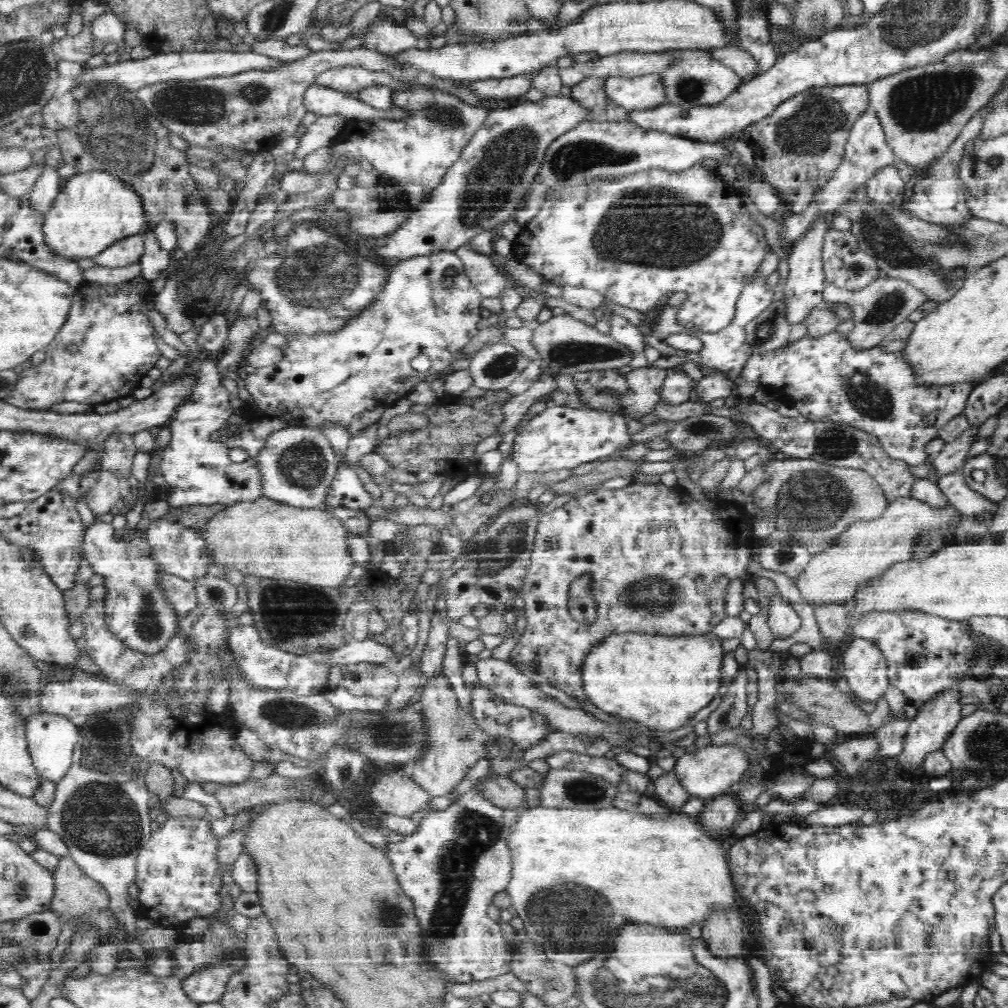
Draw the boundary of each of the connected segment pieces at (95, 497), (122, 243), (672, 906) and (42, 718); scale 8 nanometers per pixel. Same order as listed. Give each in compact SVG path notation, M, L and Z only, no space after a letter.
M102 471L100 480L92 490L88 491L87 504L92 513L98 517L101 514L108 514L120 497L120 489L122 488L122 481L114 474Z
M145 230L138 231L126 238L120 239L115 245L107 248L94 260L100 266L108 268L118 268L118 266L128 266L139 262L143 254L143 244L145 242Z
M541 804L534 808L524 808L518 812L516 820L512 822L512 826L508 830L506 845L510 851L510 859L512 859L511 880L505 891L511 899L511 911L524 921L523 932L540 946L540 949L552 962L563 963L571 967L574 967L574 964L588 962L596 955L595 952L608 950L608 944L612 942L612 938L616 938L616 934L618 934L620 926L624 926L624 922L648 922L648 924L658 924L668 928L689 928L695 923L702 924L709 911L715 907L735 906L735 908L740 908L728 870L726 851L716 839L704 835L696 818L686 814L680 813L673 819L658 821L658 819L642 817L638 813L619 811L615 806L609 809L590 810L555 809Z
M45 712L37 714L25 724L25 733L36 772L46 781L59 783L73 765L72 756L76 744L83 741L79 726L63 714Z

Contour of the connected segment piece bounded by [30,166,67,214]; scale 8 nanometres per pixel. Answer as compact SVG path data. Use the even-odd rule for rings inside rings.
M46 167L30 191L33 207L44 214L52 210L66 180L58 169Z

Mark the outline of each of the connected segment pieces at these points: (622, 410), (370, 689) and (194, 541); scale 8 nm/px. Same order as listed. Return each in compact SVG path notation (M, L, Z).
M640 367L624 375L626 392L617 401L614 413L624 419L648 418L654 416L662 402L662 389L669 371L658 367Z
M370 662L344 665L342 672L340 685L354 696L391 696L397 688L398 677L395 674Z
M156 519L146 530L148 541L152 546L154 559L158 561L168 575L174 575L185 581L195 581L207 574L208 560L205 554L204 538L199 534L200 529L189 529L178 523L170 523L166 519Z

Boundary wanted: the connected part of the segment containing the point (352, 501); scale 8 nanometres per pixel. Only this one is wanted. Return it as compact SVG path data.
M340 460L338 476L336 476L336 480L332 484L325 504L365 509L372 506L372 502L374 502L374 499L363 488L363 484L356 471L348 465L347 460Z

